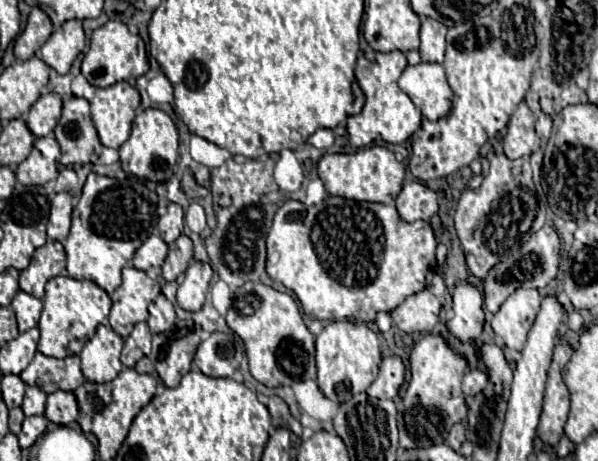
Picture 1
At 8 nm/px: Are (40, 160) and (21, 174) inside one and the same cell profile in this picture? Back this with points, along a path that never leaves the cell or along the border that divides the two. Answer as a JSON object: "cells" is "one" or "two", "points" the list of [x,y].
{"cells":"one","points":[[30,166]]}

